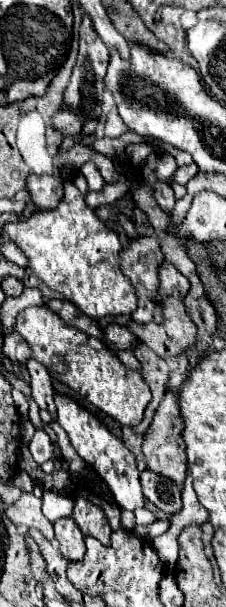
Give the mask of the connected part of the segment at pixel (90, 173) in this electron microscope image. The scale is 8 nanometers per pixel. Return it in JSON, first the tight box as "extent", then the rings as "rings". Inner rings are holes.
{"extent":[82,163,104,191],"rings":[[[86,163],[86,165],[82,165],[82,175],[86,177],[86,181],[88,181],[88,189],[90,191],[102,191],[102,187],[104,187],[104,179],[102,179],[102,175],[98,173],[98,169],[92,165],[92,163]]]}

